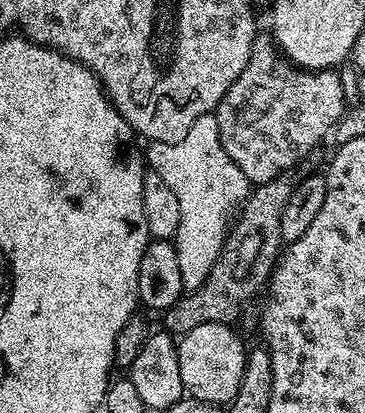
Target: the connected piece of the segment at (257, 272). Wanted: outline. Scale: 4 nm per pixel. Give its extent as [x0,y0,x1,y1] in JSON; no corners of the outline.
[162,177,294,335]

